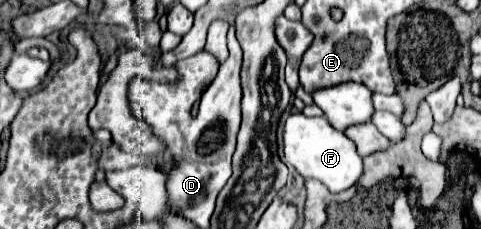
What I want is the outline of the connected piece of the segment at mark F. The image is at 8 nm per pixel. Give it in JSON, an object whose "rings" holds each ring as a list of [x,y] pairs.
{"rings":[[[292,113],[282,131],[284,139],[284,163],[294,167],[304,179],[318,179],[330,193],[340,193],[352,187],[362,175],[362,157],[356,153],[356,145],[336,131],[324,117],[306,117],[304,113]]]}

